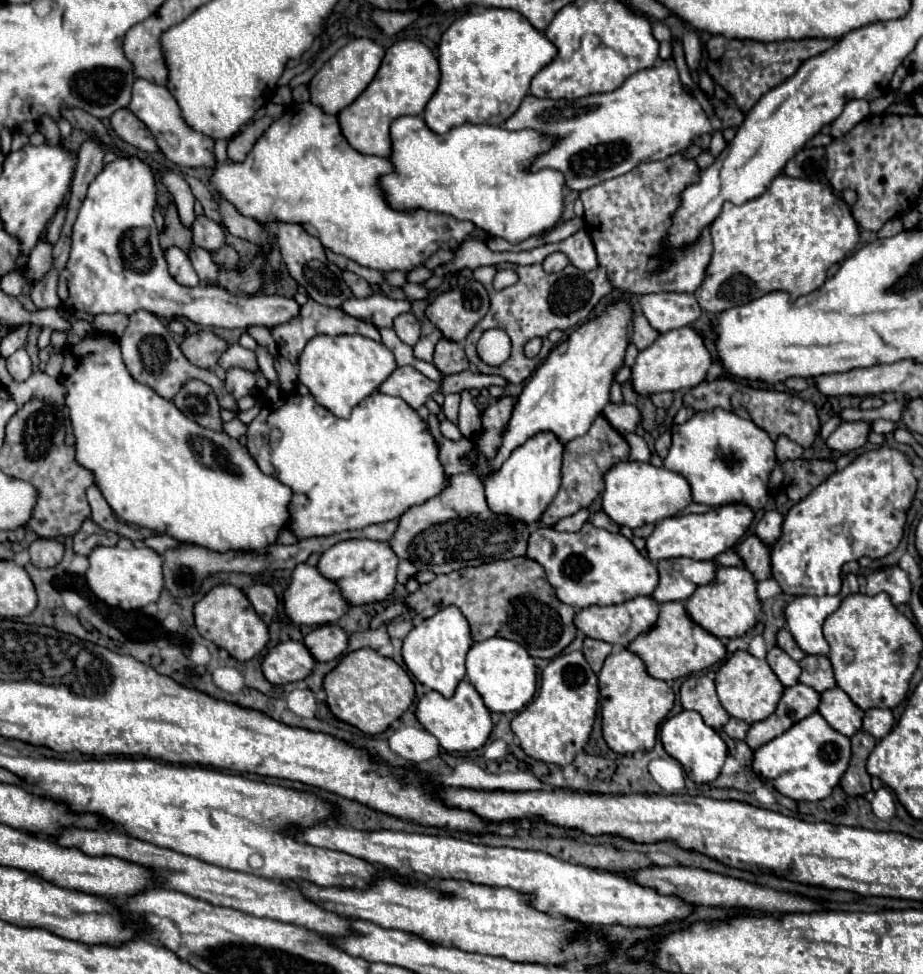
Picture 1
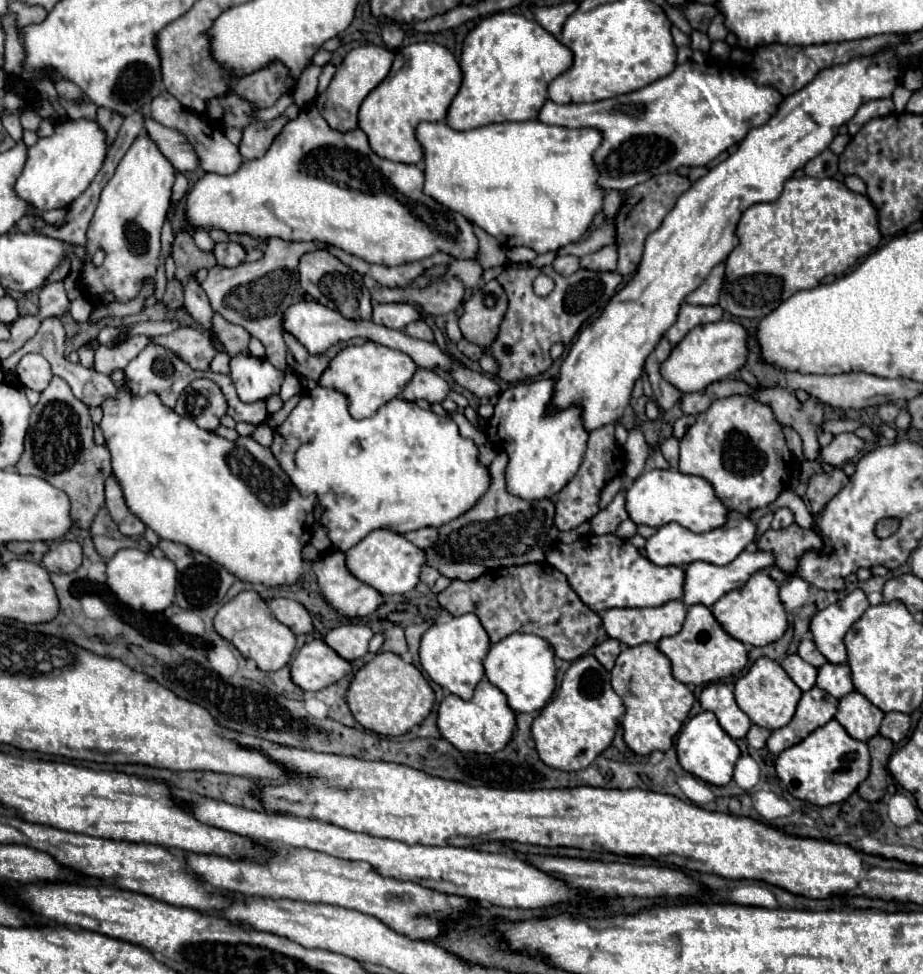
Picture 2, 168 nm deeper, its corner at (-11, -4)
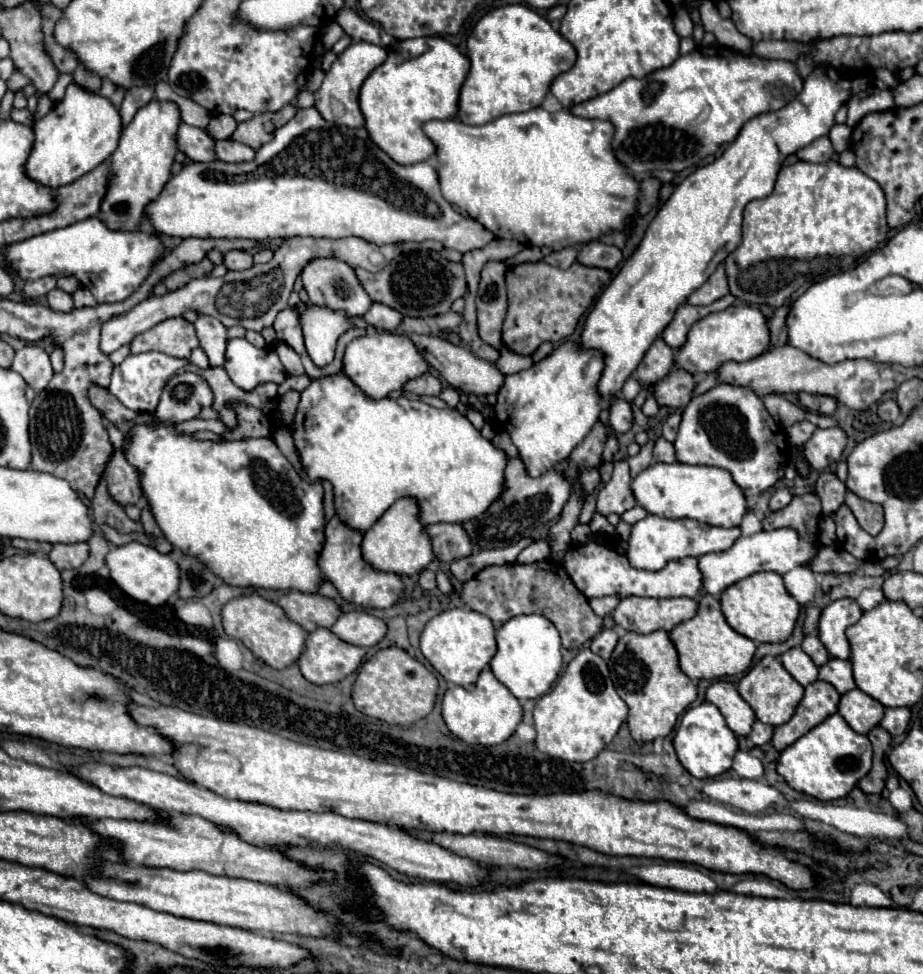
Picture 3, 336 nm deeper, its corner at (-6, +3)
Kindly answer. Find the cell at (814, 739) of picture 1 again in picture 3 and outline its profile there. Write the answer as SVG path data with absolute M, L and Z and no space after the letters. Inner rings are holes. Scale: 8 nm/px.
M840 714L828 716L800 740L782 750L778 760L778 774L784 776L790 788L804 792L820 802L830 802L846 796L872 766L870 740L854 732Z

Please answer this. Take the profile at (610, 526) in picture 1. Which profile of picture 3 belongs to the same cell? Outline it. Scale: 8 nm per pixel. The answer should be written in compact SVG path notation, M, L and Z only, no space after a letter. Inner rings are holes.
M616 460L614 462L614 474L610 482L600 490L598 502L596 502L596 512L602 516L608 516L612 512L624 514L626 510L636 506L636 500L630 492L630 470L626 460Z

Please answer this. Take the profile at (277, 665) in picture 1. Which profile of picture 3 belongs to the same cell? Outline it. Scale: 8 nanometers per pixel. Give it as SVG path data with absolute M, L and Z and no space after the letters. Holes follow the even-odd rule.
M316 628L314 632L310 632L306 636L306 644L304 644L304 652L298 658L298 668L302 672L302 676L312 682L312 684L332 684L332 682L340 682L342 678L350 676L360 664L362 658L366 656L366 650L360 646L352 646L342 642L336 634L332 634L328 628Z

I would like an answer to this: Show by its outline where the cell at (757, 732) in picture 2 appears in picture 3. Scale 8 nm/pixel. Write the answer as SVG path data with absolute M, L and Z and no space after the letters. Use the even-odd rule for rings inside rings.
M756 720L756 722L754 722L754 726L752 726L752 732L750 732L750 740L752 740L756 746L768 744L768 742L770 742L770 738L772 738L772 732L774 732L774 728L772 728L772 726L768 726L768 724L764 724L764 722Z

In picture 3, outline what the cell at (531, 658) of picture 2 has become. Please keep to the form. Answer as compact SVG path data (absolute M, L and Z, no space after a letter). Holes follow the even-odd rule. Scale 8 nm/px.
M540 614L516 616L502 624L496 630L496 654L490 660L490 668L494 676L518 698L540 698L544 696L552 682L558 678L562 670L562 654L560 654L560 636L556 626Z

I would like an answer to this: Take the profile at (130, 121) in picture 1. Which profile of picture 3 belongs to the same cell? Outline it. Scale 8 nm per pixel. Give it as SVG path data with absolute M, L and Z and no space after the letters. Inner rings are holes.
M180 124L178 134L176 134L178 150L184 152L194 162L210 162L210 160L214 160L212 142L214 140L208 136L206 130L190 126L190 124Z

